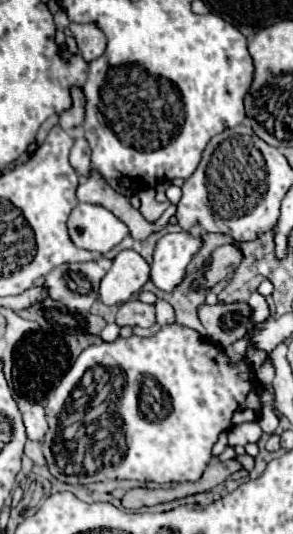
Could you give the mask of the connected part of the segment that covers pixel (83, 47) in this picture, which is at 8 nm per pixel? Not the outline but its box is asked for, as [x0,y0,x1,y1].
[71,23,107,61]

